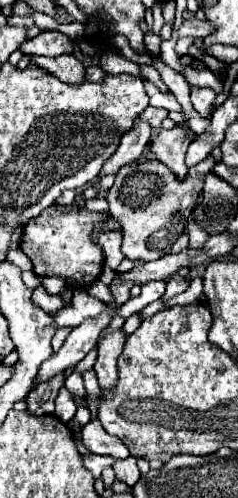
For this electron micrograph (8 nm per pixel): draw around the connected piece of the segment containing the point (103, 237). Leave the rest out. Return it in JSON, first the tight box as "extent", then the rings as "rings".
{"extent":[92,223,124,271],"rings":[[[100,223],[94,231],[92,231],[92,239],[94,243],[100,245],[102,253],[104,253],[104,261],[108,267],[112,267],[116,271],[116,267],[120,265],[120,261],[124,259],[120,245],[122,245],[122,235],[116,229],[108,229],[108,223]]]}

